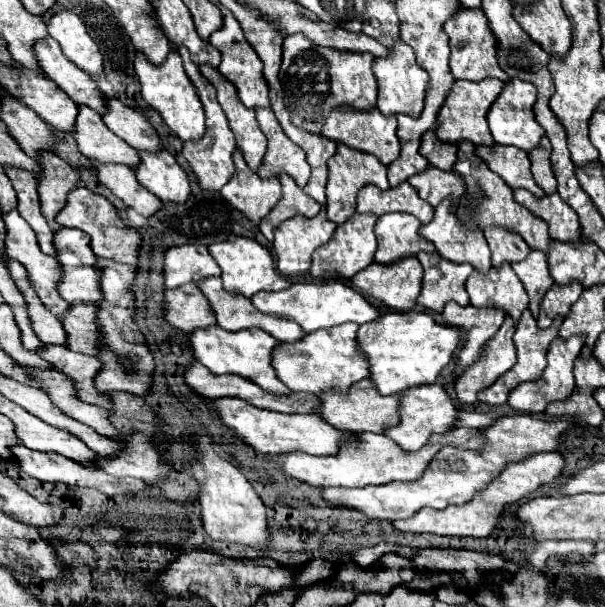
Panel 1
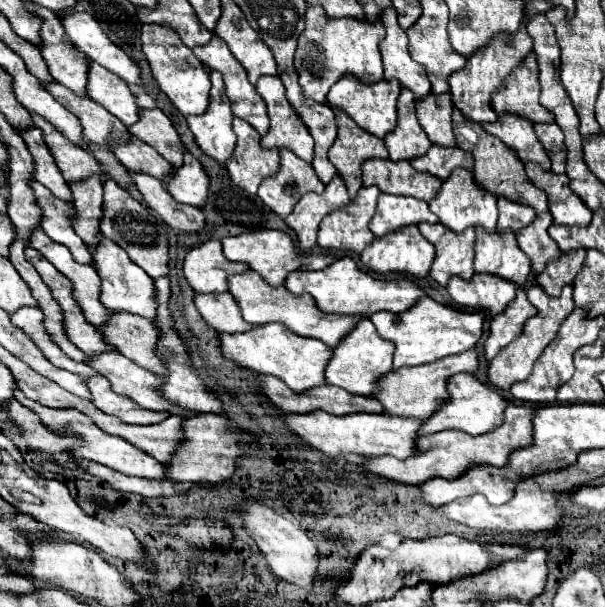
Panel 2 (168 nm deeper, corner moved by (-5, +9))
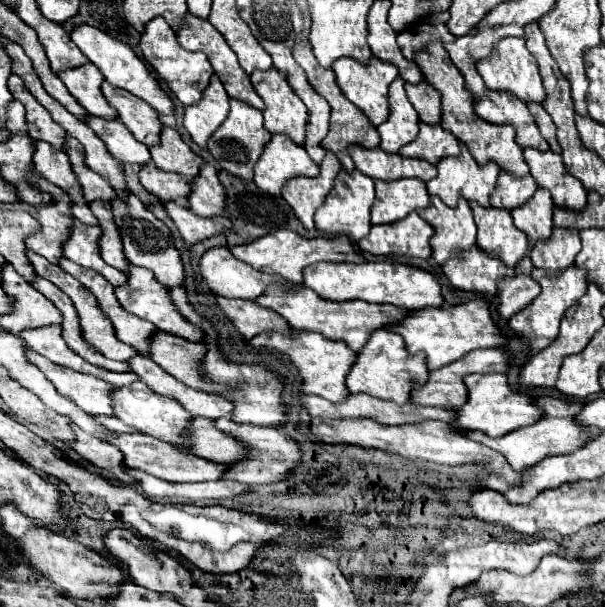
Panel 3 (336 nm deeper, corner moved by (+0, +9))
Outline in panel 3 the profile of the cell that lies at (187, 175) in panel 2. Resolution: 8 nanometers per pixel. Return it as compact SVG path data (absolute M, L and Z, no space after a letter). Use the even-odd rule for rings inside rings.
M204 162L200 166L198 176L190 180L188 208L198 216L224 214L226 194L224 194L224 188L216 176L216 168L208 162Z

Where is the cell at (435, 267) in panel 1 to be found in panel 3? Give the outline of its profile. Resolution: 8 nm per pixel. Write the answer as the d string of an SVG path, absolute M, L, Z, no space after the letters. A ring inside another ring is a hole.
M432 198L428 208L416 212L434 228L430 244L438 266L444 266L450 258L460 256L476 244L476 224L466 200L460 200L456 208L448 208L440 198Z

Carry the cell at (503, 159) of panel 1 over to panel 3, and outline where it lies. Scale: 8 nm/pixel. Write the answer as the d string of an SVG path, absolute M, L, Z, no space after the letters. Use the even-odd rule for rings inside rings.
M488 92L486 98L476 102L474 106L476 114L490 122L490 124L508 124L514 126L516 130L516 142L520 148L536 148L540 152L548 150L548 142L542 138L534 116L530 114L528 106L510 96L510 94L500 94L500 92Z

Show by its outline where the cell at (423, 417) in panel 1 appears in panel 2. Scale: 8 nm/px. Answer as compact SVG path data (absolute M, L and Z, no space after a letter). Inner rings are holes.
M455 374L449 378L447 382L447 390L451 394L449 402L437 412L433 414L419 430L419 436L427 436L427 434L435 434L441 430L463 430L471 436L479 436L485 434L497 426L503 424L503 414L507 408L507 398L503 394L499 394L495 388L491 388L489 384L481 382L475 374Z

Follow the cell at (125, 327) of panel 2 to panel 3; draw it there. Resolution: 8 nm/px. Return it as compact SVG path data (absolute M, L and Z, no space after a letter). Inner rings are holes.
M156 330L150 338L148 350L150 350L150 360L158 362L162 370L166 370L170 376L180 380L182 384L196 390L204 390L204 392L224 390L224 386L214 386L200 380L200 374L198 374L200 358L206 352L206 346L202 342L190 342L182 336Z

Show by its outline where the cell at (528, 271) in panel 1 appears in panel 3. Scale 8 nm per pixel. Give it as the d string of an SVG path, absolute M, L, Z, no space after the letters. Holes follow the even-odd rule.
M538 188L534 192L534 198L530 198L526 206L512 210L514 226L528 236L530 246L534 246L540 240L546 242L552 236L552 212L554 212L554 202L550 194Z

